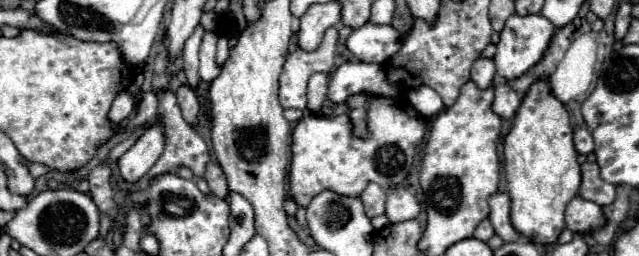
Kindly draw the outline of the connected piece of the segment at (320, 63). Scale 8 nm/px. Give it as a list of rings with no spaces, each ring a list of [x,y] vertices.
[[[330,27],[316,51],[304,51],[298,47],[294,53],[288,53],[280,77],[280,105],[284,109],[306,107],[308,77],[316,71],[332,71],[338,38],[336,27]]]

